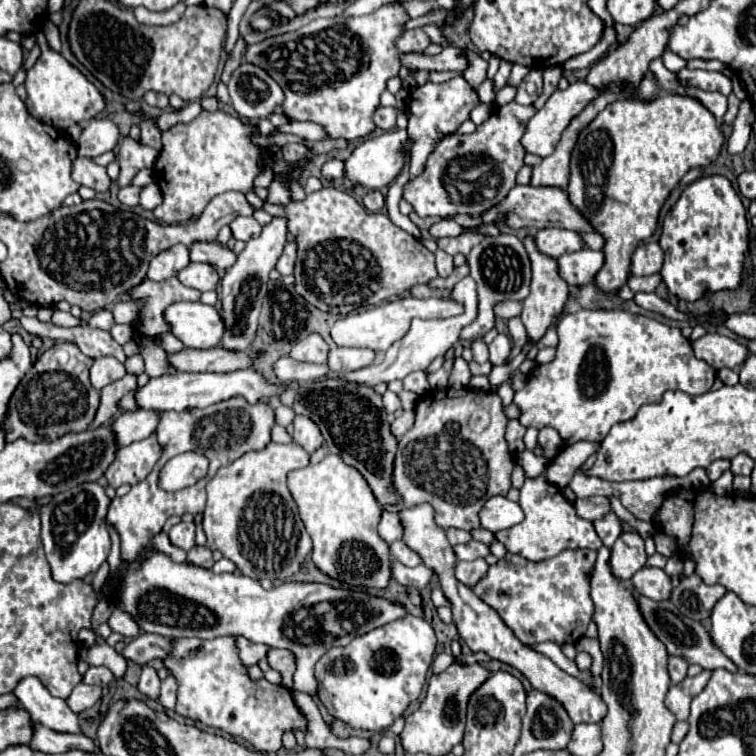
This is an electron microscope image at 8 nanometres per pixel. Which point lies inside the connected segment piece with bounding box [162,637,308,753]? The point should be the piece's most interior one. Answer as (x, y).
(214, 688)

